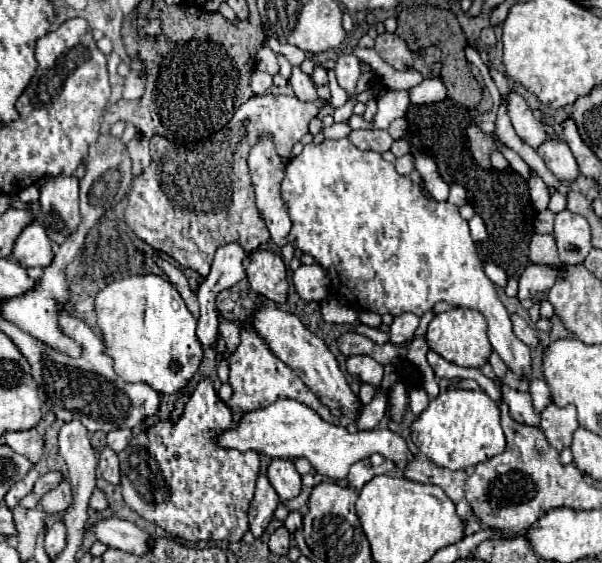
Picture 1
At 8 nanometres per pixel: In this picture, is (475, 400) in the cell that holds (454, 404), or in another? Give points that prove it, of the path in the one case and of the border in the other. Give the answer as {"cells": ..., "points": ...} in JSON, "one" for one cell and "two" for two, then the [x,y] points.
{"cells":"one","points":[[454,402]]}

